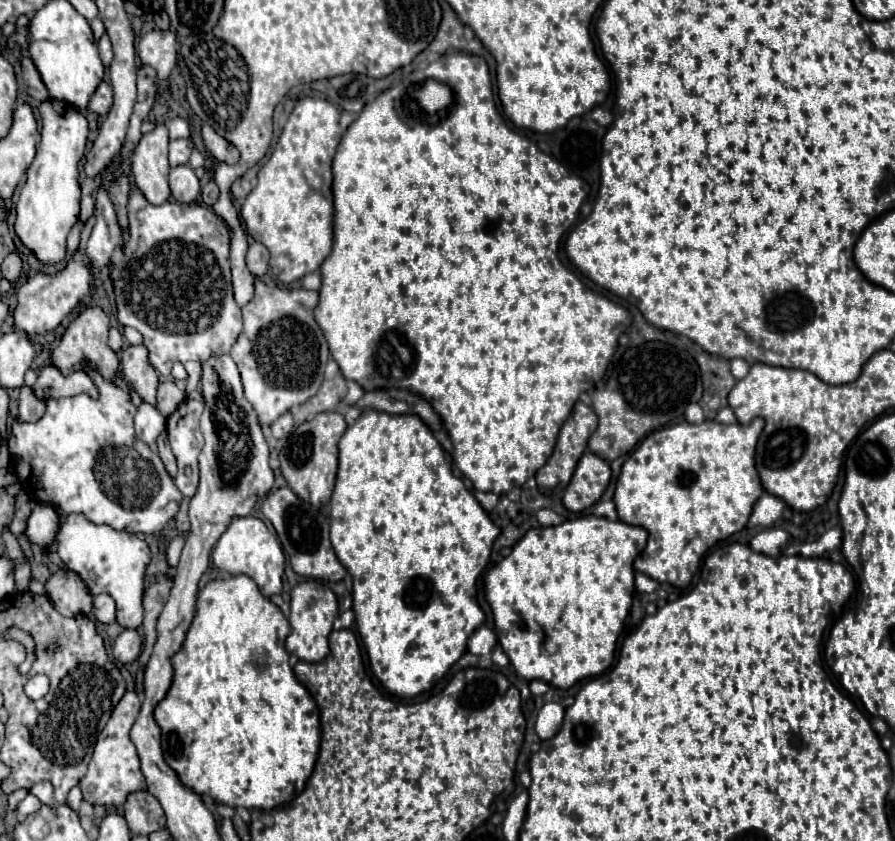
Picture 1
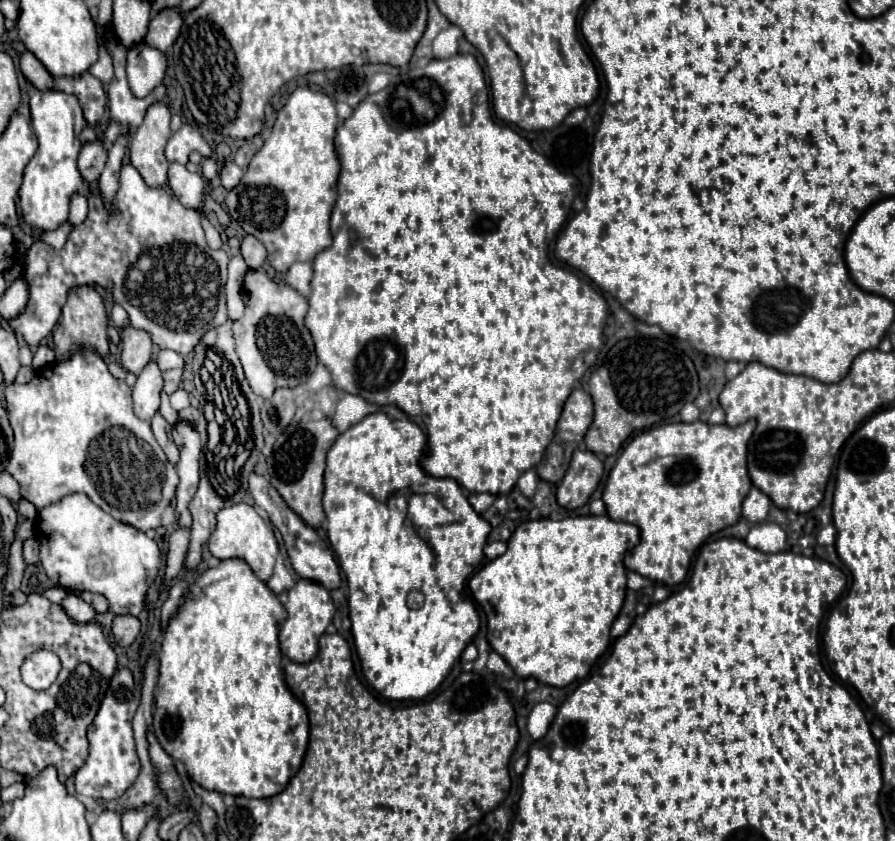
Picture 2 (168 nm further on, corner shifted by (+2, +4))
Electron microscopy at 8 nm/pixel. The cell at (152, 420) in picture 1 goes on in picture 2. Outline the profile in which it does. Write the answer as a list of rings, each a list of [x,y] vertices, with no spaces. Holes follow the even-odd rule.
[[[150,360],[148,366],[138,374],[138,380],[132,388],[136,416],[140,416],[142,420],[150,420],[158,412],[162,388],[164,388],[162,370],[154,360]]]

